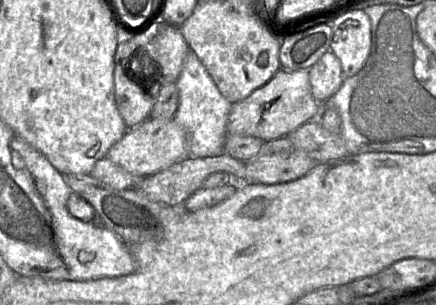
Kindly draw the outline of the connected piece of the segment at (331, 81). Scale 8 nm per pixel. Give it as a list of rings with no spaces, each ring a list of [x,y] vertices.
[[[327,51],[309,68],[311,93],[317,102],[330,99],[341,87],[344,74],[339,59],[332,51]]]

